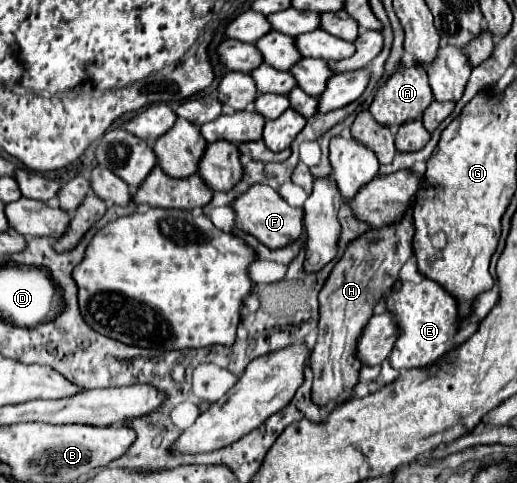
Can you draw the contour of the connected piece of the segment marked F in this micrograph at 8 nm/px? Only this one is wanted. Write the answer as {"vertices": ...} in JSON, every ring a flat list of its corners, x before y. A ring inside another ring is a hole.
{"vertices":[[265,183,251,185,245,193,241,193,237,199,231,201,231,209,235,211,235,229,241,229,255,239,259,239,265,247,277,249,291,241,295,241,301,235,303,229,303,209,287,205,279,193]]}

